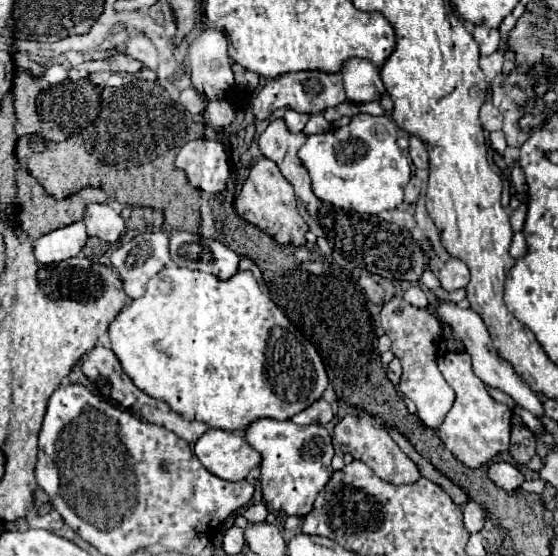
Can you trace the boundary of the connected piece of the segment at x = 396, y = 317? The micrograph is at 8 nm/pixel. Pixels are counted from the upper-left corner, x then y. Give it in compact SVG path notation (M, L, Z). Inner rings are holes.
M401 297L391 299L381 309L381 327L391 337L393 345L391 351L403 363L403 377L399 391L409 397L417 405L417 417L431 429L439 429L445 421L445 415L453 407L455 391L445 383L443 375L437 369L437 355L435 343L441 339L441 323L433 317L427 309L415 309L413 305L405 303Z

